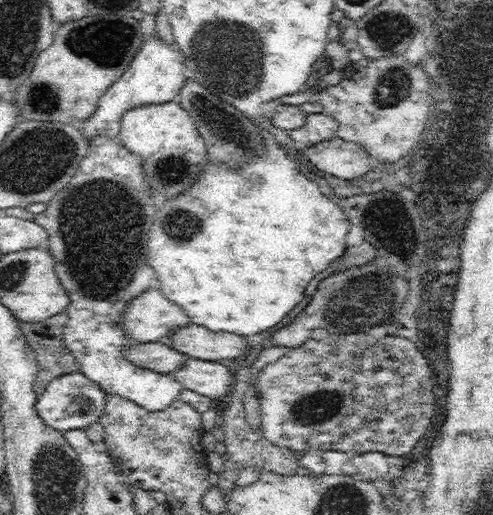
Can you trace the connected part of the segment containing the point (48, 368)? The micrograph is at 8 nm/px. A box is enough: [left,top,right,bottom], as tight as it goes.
[21,314,80,395]

